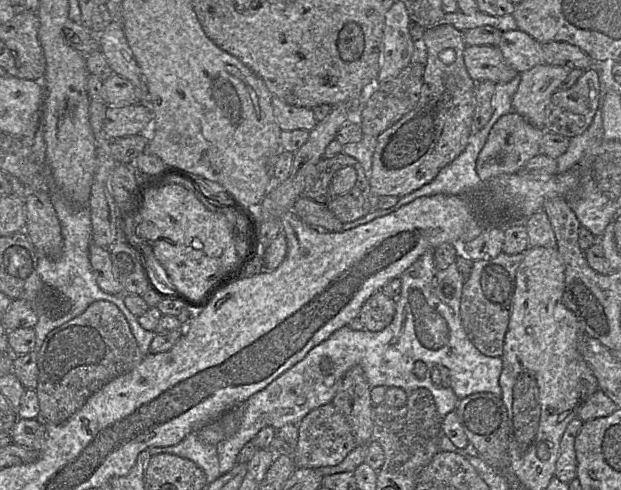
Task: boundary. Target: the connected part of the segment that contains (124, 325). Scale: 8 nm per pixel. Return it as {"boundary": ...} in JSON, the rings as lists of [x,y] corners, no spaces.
{"boundary":[[[95,301],[81,315],[51,330],[36,353],[41,419],[51,424],[68,420],[95,391],[116,378],[135,353],[135,329],[110,301]]]}

